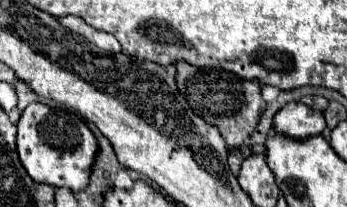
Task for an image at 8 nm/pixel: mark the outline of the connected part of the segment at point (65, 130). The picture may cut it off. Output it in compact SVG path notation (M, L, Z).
M30 103L20 121L16 133L16 149L20 161L28 175L36 183L46 183L52 187L66 187L70 191L82 191L90 179L90 165L94 163L94 155L98 151L98 143L92 131L84 125L84 121L64 109L64 115L58 107L48 107L44 103Z

